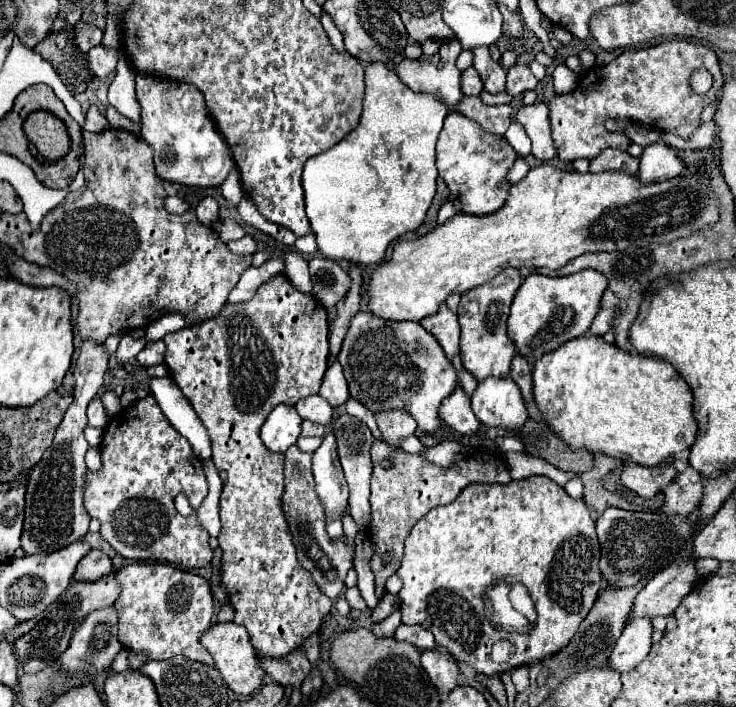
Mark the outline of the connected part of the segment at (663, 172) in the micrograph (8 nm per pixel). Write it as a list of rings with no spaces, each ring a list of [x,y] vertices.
[[[657,142],[655,146],[647,146],[641,154],[641,164],[639,164],[639,178],[645,184],[651,182],[661,182],[675,178],[683,172],[683,160],[679,158],[677,148]]]

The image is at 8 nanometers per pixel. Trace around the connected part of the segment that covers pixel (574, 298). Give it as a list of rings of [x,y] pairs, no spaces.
[[[581,270],[573,276],[563,278],[531,272],[519,286],[507,320],[507,332],[517,354],[533,364],[543,354],[553,352],[567,340],[589,334],[591,322],[599,312],[599,302],[605,288],[607,278],[603,274],[597,274],[597,270]]]

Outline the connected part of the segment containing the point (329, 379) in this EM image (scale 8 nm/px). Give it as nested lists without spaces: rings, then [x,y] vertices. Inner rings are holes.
[[[337,360],[329,362],[327,372],[323,376],[319,394],[331,404],[331,406],[339,406],[349,398],[349,390],[347,390],[347,382],[343,378],[343,370],[339,366]]]

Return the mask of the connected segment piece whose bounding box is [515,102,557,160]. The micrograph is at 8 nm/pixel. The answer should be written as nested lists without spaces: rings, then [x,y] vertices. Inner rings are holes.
[[[535,102],[531,106],[521,106],[515,112],[515,122],[523,126],[527,136],[531,138],[533,150],[531,154],[539,160],[551,160],[555,158],[557,150],[553,146],[551,138],[551,126],[549,126],[549,110],[545,102]]]

